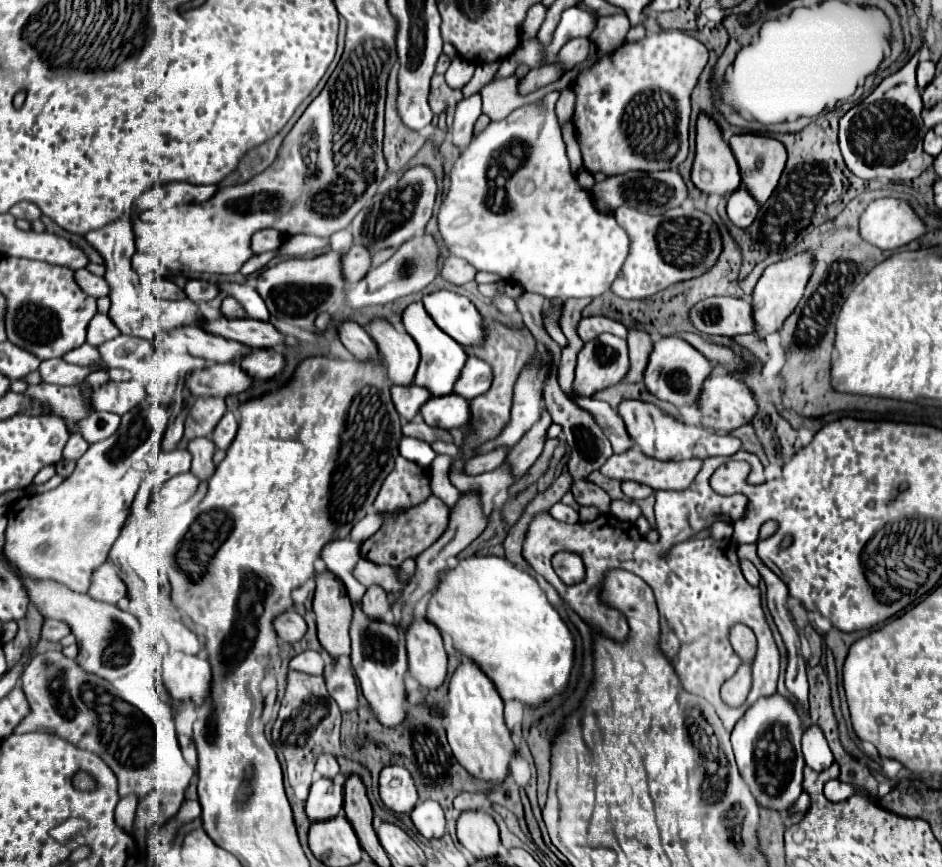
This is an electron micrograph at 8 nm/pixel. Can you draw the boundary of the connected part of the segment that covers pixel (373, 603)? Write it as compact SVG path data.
M378 584L368 586L366 594L362 596L362 608L368 616L382 620L384 614L390 610L390 600L388 600L388 594L384 592L384 588Z

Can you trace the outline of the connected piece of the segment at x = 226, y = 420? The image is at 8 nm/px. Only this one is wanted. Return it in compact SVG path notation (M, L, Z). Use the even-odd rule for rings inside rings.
M226 412L226 414L222 416L222 420L218 422L216 430L214 430L214 436L212 436L214 444L216 444L218 448L224 448L224 450L226 450L228 444L234 440L236 430L238 430L238 420L236 420L236 416L234 416L232 412Z

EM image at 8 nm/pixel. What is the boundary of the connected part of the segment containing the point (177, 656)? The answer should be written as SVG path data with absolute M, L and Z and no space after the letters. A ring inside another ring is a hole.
M174 652L164 658L162 678L172 698L200 702L208 694L212 672L208 660L184 652Z

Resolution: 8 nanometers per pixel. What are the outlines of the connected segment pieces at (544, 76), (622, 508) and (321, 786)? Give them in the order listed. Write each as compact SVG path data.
M554 64L544 66L544 68L532 68L532 70L520 80L520 84L518 84L518 94L520 94L520 96L526 96L526 94L530 94L530 92L534 92L534 90L538 90L538 88L544 88L544 86L548 86L550 82L558 80L558 76L560 76L560 72L558 72L558 68L556 68Z
M614 500L610 504L610 512L624 522L636 522L636 518L640 516L640 508L634 502L626 502L626 500Z
M320 778L312 784L306 800L306 814L312 822L338 816L342 810L342 786L336 780Z

